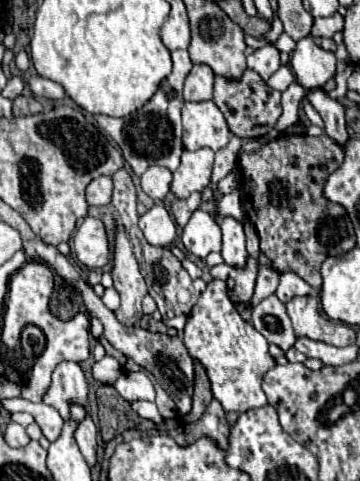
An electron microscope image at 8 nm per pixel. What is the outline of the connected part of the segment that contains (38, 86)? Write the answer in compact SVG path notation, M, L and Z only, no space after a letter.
M34 76L30 78L28 82L30 90L36 94L36 96L44 96L44 98L52 98L52 100L62 100L66 96L64 88L52 80L46 80L42 76Z

